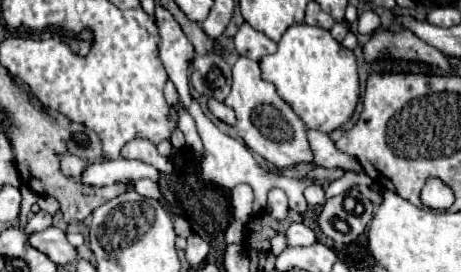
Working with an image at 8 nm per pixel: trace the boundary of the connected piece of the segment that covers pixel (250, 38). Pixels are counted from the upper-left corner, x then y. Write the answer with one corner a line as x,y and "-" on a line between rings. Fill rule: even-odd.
247,22
239,28
235,36
235,48
239,54
249,56
251,60
261,60
267,54
273,54
277,50
277,44
269,40
263,32
251,28

